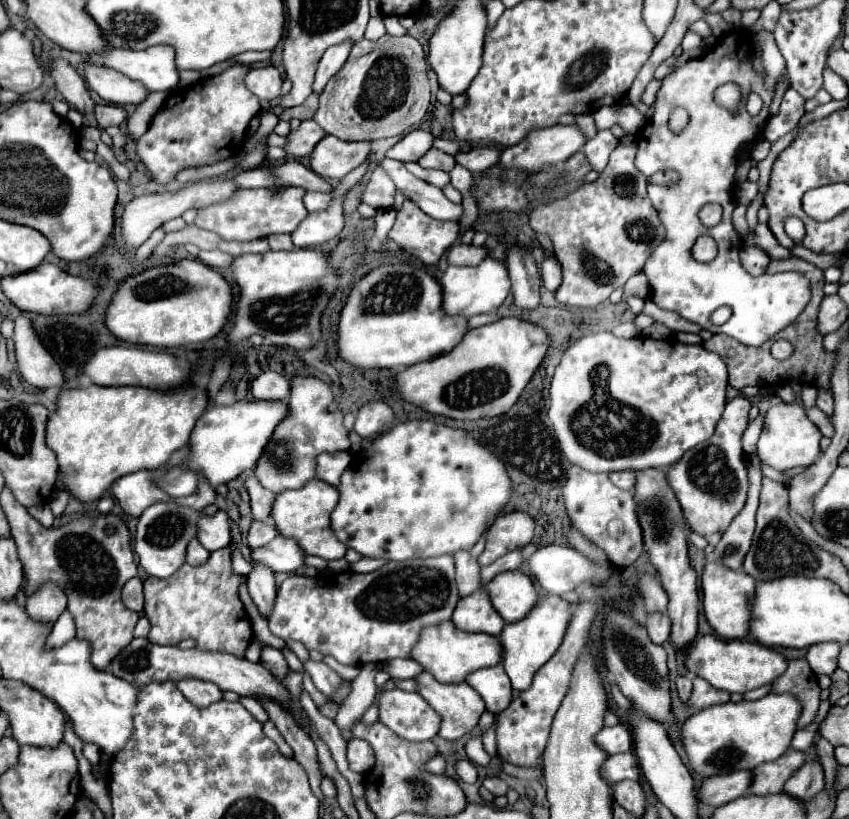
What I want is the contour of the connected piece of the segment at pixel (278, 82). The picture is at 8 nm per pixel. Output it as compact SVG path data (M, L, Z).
M260 66L252 68L246 74L246 86L250 92L254 92L260 100L272 100L280 94L282 88L282 76L274 66Z

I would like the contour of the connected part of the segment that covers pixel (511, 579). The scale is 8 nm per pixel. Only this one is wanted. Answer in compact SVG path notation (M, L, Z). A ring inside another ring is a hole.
M518 570L498 574L490 584L486 584L486 590L490 594L492 606L508 624L526 618L526 614L538 602L532 580Z

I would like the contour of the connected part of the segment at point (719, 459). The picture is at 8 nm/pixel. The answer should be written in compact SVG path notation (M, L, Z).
M736 396L726 404L726 410L716 424L716 432L708 442L702 442L688 450L682 460L668 468L668 482L676 492L676 498L684 510L690 528L702 534L708 544L716 546L720 536L726 532L734 516L746 504L748 474L746 456L742 450L742 434L748 426L748 412L752 404L744 396Z

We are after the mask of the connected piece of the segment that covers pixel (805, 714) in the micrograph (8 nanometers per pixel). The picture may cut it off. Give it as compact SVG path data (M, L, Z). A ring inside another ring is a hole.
M804 658L788 660L788 670L772 684L772 694L792 694L802 704L802 714L796 722L798 728L806 728L818 714L820 686L816 674L810 670Z

